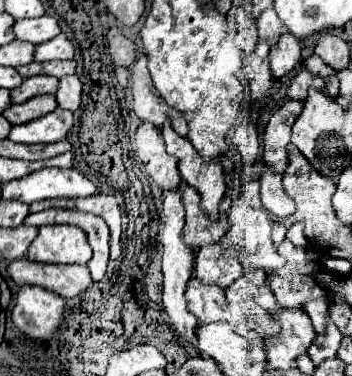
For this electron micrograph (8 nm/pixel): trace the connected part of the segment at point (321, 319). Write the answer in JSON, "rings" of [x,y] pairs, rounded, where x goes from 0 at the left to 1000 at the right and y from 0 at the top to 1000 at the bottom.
{"rings":[[[881,795],[881,801],[869,801],[864,822],[869,822],[869,838],[886,848],[892,880],[898,880],[903,891],[909,891],[909,886],[920,886],[920,875],[926,875],[932,822],[938,822],[932,795]]]}

